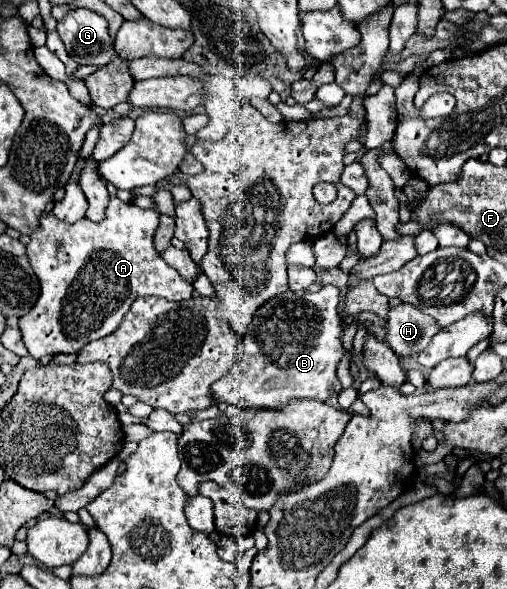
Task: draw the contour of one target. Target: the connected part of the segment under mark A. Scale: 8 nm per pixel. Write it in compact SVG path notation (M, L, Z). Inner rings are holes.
M110 197L106 219L102 223L92 223L86 217L76 223L64 223L54 213L42 217L42 227L30 235L30 243L26 247L30 265L40 279L40 297L32 311L26 317L20 317L22 339L34 359L42 359L52 353L78 353L86 343L110 335L118 329L120 321L138 297L154 295L168 301L184 301L192 297L194 287L154 251L156 229L156 211L140 209L134 203L122 203L116 197Z

